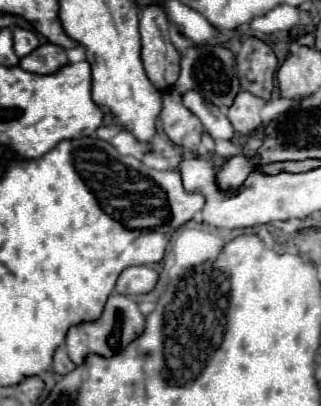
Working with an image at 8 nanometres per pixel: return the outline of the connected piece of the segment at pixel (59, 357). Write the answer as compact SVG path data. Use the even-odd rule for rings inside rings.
M59 346L57 352L55 352L55 358L53 358L53 372L59 374L59 376L65 376L73 368L77 368L77 366L69 360L69 354L65 352L65 346Z

